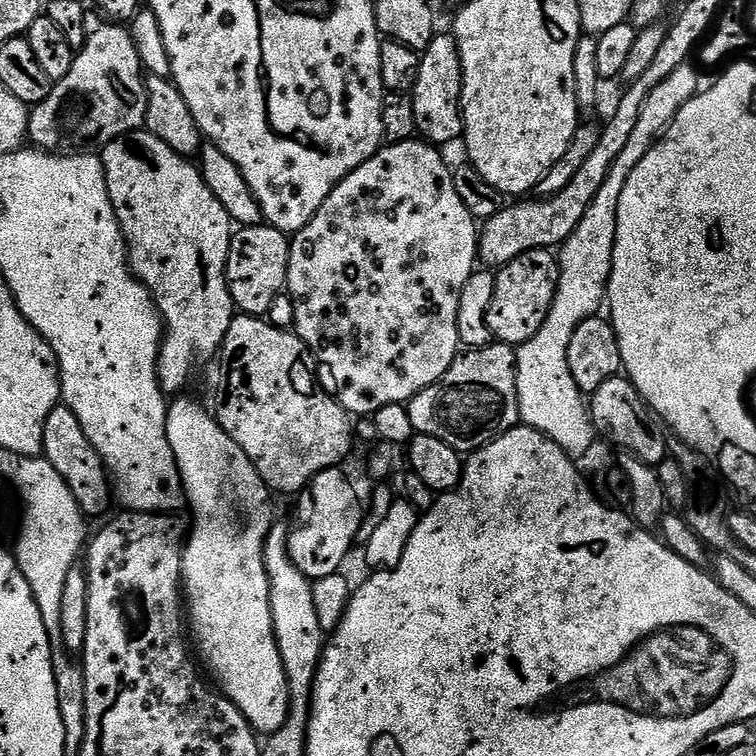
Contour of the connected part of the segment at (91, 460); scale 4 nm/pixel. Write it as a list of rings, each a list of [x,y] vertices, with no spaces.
[[[57,406],[50,414],[50,418],[46,418],[44,423],[44,450],[43,459],[50,462],[50,466],[54,466],[54,470],[58,470],[58,474],[62,474],[62,482],[66,482],[66,486],[70,490],[70,494],[74,494],[74,502],[78,502],[80,511],[85,517],[100,516],[108,508],[108,503],[113,502],[114,496],[110,491],[110,476],[104,466],[103,458],[98,454],[98,450],[94,450],[94,446],[90,442],[90,438],[86,438],[86,430],[82,430],[82,422],[78,422],[78,418],[74,418],[74,414],[70,409]]]

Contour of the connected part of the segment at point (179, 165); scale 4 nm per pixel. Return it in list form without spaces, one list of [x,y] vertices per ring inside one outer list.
[[[137,130],[128,132],[125,136],[114,138],[110,143],[103,145],[102,159],[104,162],[106,190],[110,194],[110,202],[114,206],[114,214],[120,223],[120,229],[124,235],[124,243],[128,246],[128,262],[132,274],[147,286],[148,293],[152,295],[152,300],[156,303],[156,309],[160,311],[163,327],[166,329],[160,341],[160,357],[156,363],[156,373],[160,379],[160,386],[168,394],[183,393],[180,391],[191,382],[192,375],[196,372],[196,367],[203,360],[208,360],[211,356],[213,359],[219,353],[220,345],[223,344],[226,338],[226,330],[230,330],[232,325],[232,317],[237,315],[238,312],[236,303],[232,300],[232,295],[228,289],[228,275],[226,274],[228,251],[230,250],[230,242],[232,241],[234,231],[233,222],[226,214],[222,202],[218,202],[218,198],[214,194],[210,194],[210,186],[206,186],[199,167],[189,157],[179,156],[177,152],[170,150],[170,146],[166,146],[166,142],[162,142],[162,138],[158,138],[150,131]]]

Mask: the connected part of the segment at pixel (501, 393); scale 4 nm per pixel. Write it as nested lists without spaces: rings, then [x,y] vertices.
[[[493,342],[485,348],[473,348],[457,355],[450,370],[446,370],[438,382],[408,401],[406,407],[413,429],[419,435],[438,438],[438,442],[446,442],[446,446],[461,454],[471,454],[484,448],[490,441],[497,440],[521,423],[516,389],[516,348],[510,344]]]

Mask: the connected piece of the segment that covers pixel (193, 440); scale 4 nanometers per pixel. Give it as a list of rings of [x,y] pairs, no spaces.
[[[176,398],[169,403],[168,417],[166,418],[166,434],[168,435],[170,446],[174,450],[174,458],[178,462],[178,470],[183,480],[183,491],[187,503],[190,506],[192,503],[192,533],[189,536],[187,533],[180,561],[182,596],[186,601],[186,616],[187,619],[188,616],[192,619],[192,632],[196,635],[196,644],[200,647],[200,652],[204,655],[204,660],[208,663],[208,668],[212,671],[213,678],[216,679],[217,685],[215,684],[215,687],[223,695],[227,696],[234,706],[238,706],[238,710],[244,715],[246,722],[250,722],[250,726],[257,734],[271,734],[279,730],[279,727],[286,722],[288,686],[280,651],[276,645],[276,635],[272,625],[272,611],[270,610],[270,594],[268,593],[268,571],[264,568],[264,541],[267,540],[269,532],[274,527],[272,504],[268,501],[270,490],[265,486],[263,478],[260,477],[258,470],[250,462],[250,458],[246,458],[246,454],[240,449],[238,442],[234,442],[234,438],[230,438],[230,434],[226,434],[226,430],[222,430],[222,426],[216,420],[215,415],[209,409],[207,412],[196,400],[180,399],[184,398]]]

